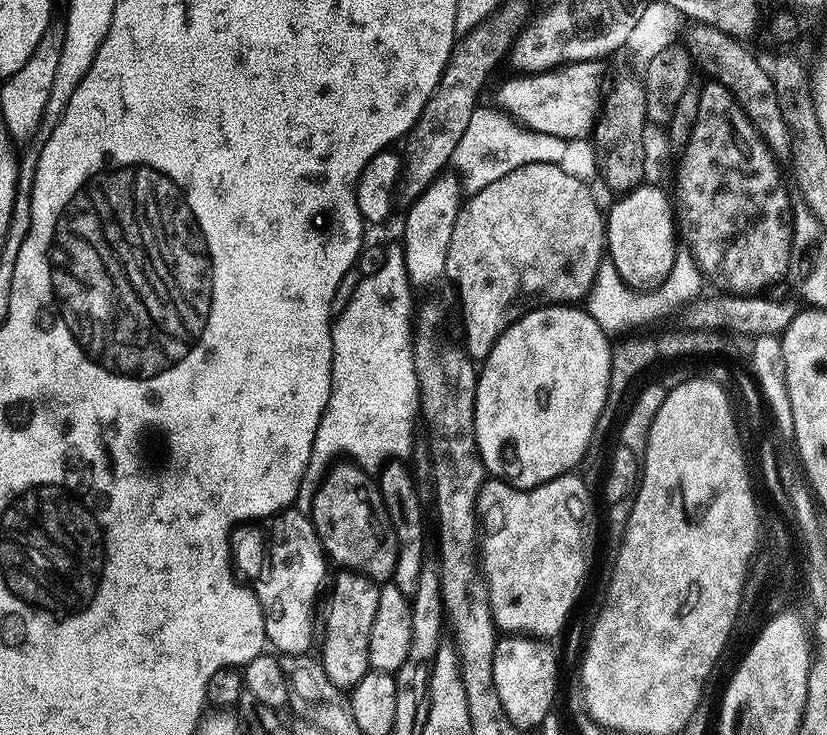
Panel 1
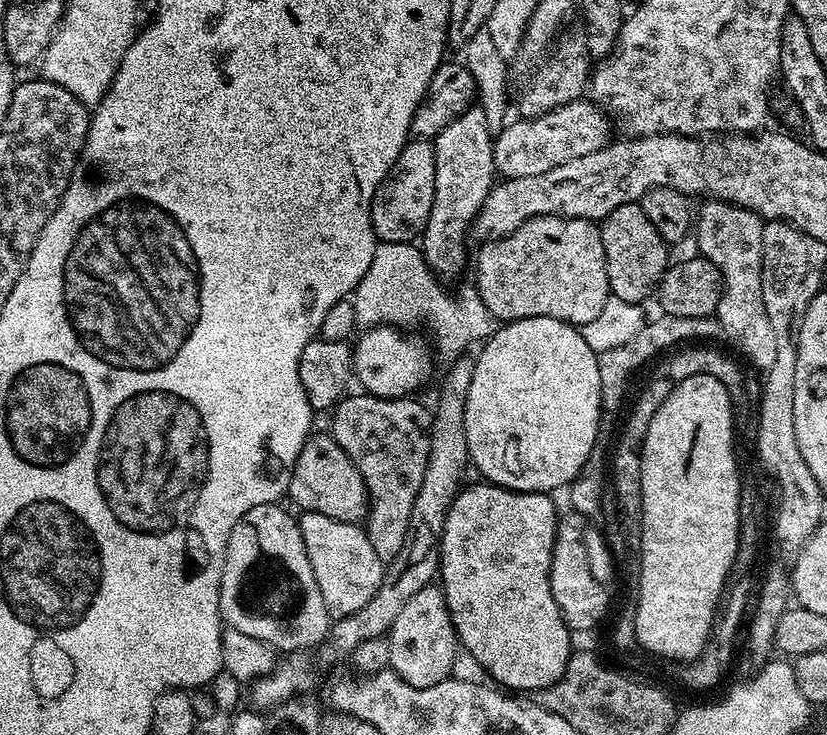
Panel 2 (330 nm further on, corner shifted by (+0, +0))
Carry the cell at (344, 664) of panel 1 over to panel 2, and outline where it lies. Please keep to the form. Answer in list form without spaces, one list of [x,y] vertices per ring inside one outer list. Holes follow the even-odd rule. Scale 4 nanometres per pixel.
[[[301,511],[298,523],[314,578],[318,578],[318,590],[322,590],[322,602],[326,602],[329,613],[339,618],[362,610],[362,606],[378,594],[386,567],[385,561],[378,558],[374,546],[370,546],[367,531],[360,524],[338,522],[317,512]]]

